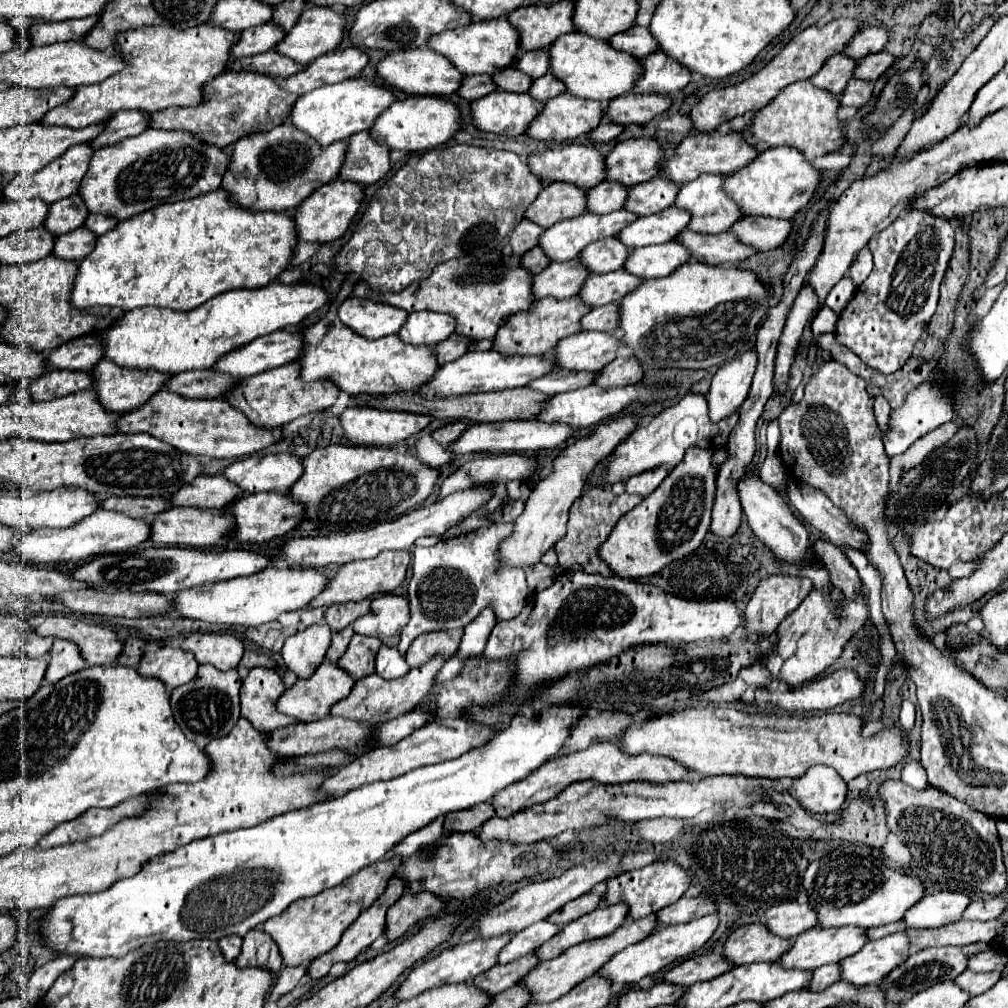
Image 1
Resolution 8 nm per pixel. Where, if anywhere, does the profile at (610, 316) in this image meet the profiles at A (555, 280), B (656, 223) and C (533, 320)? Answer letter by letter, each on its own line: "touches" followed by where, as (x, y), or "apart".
A: apart
B: apart
C: touches (580, 318)

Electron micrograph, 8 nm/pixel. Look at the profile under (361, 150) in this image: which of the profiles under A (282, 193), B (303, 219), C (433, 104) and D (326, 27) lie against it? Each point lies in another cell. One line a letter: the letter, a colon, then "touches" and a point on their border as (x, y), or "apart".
A: touches (343, 158)
B: touches (350, 181)
C: touches (376, 142)
D: apart

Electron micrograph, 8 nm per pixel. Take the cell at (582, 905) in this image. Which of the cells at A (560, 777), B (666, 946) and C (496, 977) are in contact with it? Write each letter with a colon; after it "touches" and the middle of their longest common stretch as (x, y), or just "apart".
A: apart
B: apart
C: apart

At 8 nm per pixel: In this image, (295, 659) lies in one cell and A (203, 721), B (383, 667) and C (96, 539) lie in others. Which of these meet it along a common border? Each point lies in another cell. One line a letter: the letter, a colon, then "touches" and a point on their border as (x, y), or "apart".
A: apart
B: apart
C: apart

